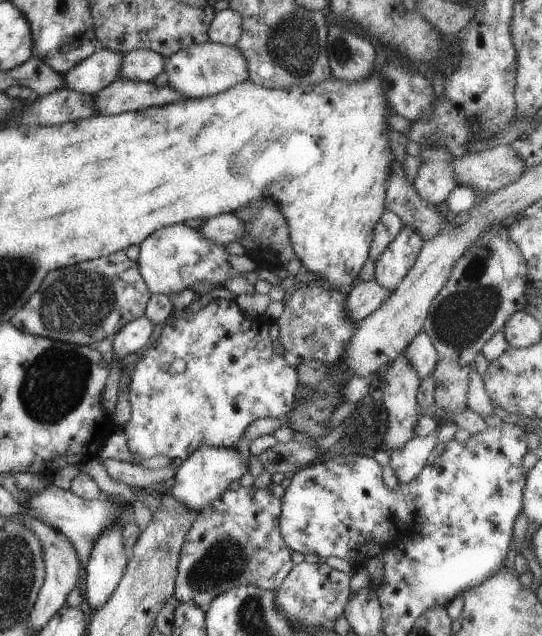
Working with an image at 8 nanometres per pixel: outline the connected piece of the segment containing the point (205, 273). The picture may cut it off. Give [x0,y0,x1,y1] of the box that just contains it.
[137,223,258,295]

